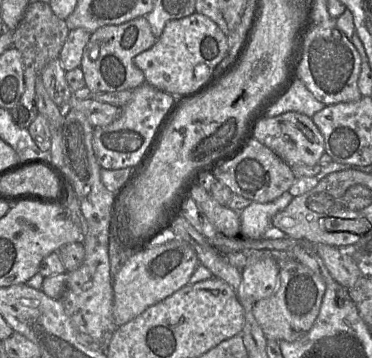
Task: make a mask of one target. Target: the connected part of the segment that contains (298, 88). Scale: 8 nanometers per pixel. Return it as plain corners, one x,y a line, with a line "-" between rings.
296,79
289,91
267,111
266,117
298,112
312,118
325,106
314,97
301,80

